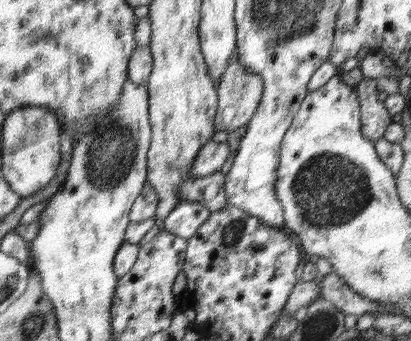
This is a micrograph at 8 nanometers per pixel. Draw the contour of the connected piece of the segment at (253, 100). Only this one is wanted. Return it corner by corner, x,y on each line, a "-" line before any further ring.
234,53
217,85
220,110
216,116
216,130
233,132
248,125
260,107
262,95
264,80
247,70
240,63
239,55

